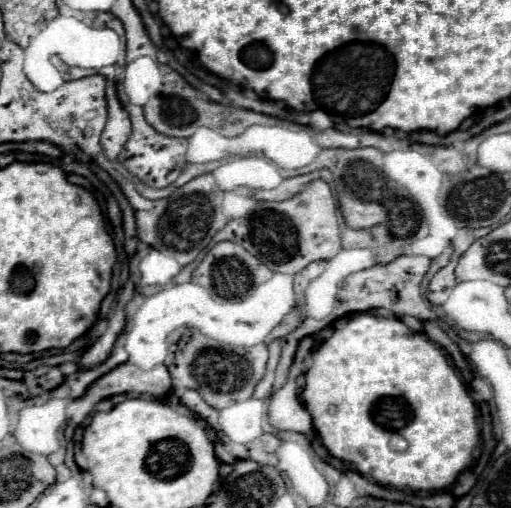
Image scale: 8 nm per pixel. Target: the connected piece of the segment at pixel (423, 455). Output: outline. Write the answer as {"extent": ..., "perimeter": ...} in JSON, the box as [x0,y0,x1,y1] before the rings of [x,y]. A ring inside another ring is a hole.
{"extent":[302,314,480,492],"perimeter":[[[352,314],[344,326],[336,328],[334,334],[324,340],[314,352],[312,352],[312,366],[306,372],[306,388],[302,390],[302,402],[306,410],[312,416],[314,428],[318,430],[322,444],[328,448],[328,452],[344,462],[350,462],[362,476],[382,484],[392,486],[398,490],[412,490],[412,492],[432,492],[432,490],[446,490],[450,488],[456,478],[472,464],[472,450],[480,442],[480,430],[478,430],[478,416],[476,416],[476,404],[470,398],[466,386],[462,384],[458,372],[448,364],[448,358],[442,354],[442,350],[424,334],[424,332],[412,332],[408,326],[404,326],[398,318],[374,318],[370,314]],[[392,432],[398,432],[408,442],[406,452],[396,452],[390,448],[390,436]]]}

